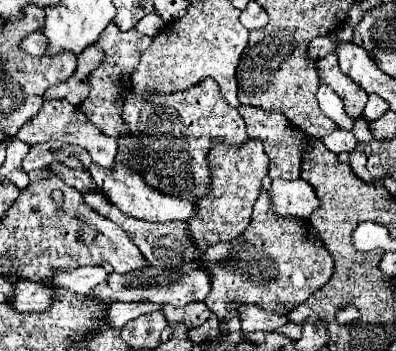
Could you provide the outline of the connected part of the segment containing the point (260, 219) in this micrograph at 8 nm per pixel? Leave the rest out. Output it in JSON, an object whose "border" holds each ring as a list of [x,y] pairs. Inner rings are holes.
{"border":[[[267,192],[259,194],[249,228],[231,242],[209,246],[199,256],[199,262],[211,278],[211,292],[205,304],[217,314],[223,334],[239,330],[239,308],[243,304],[255,304],[265,312],[285,316],[323,288],[333,274],[333,258],[311,222],[295,216],[273,216]]]}

